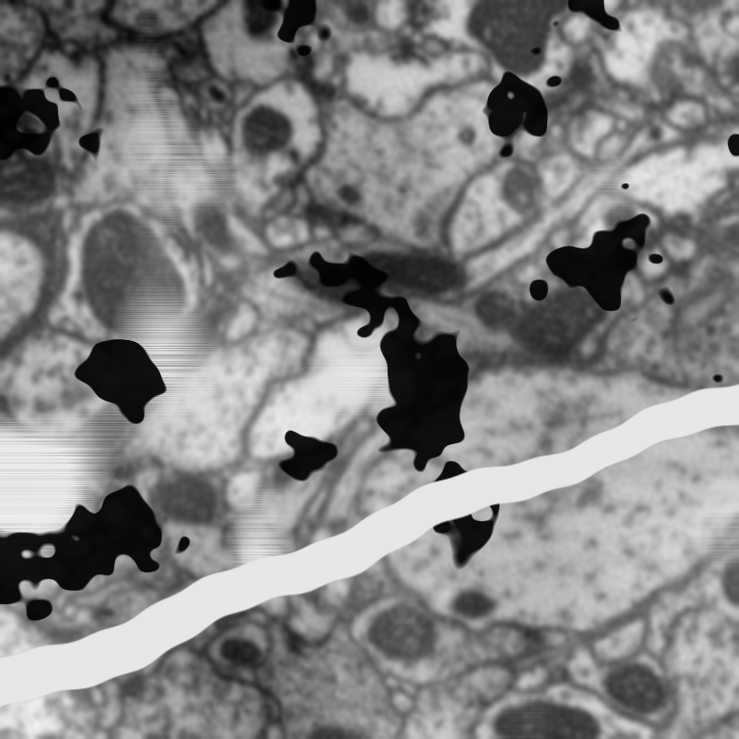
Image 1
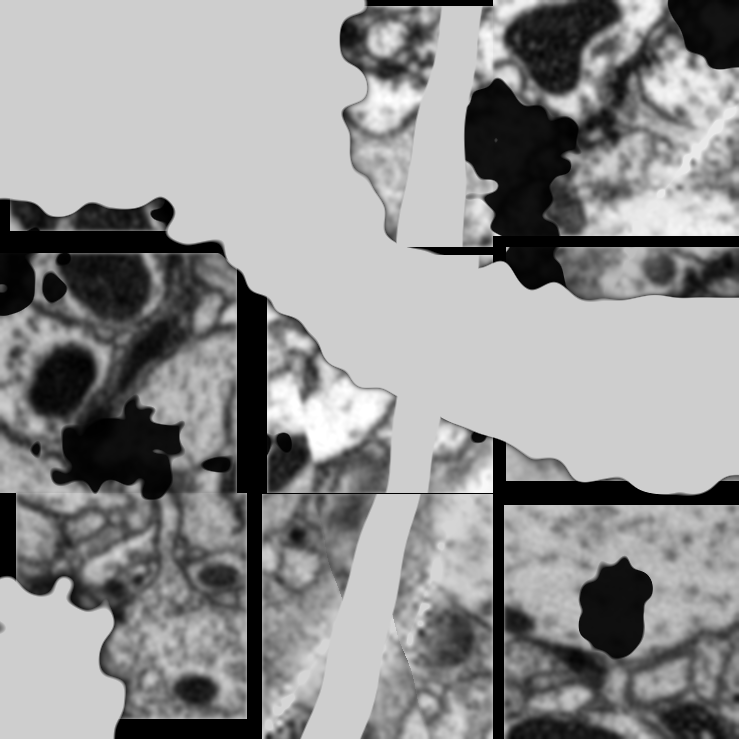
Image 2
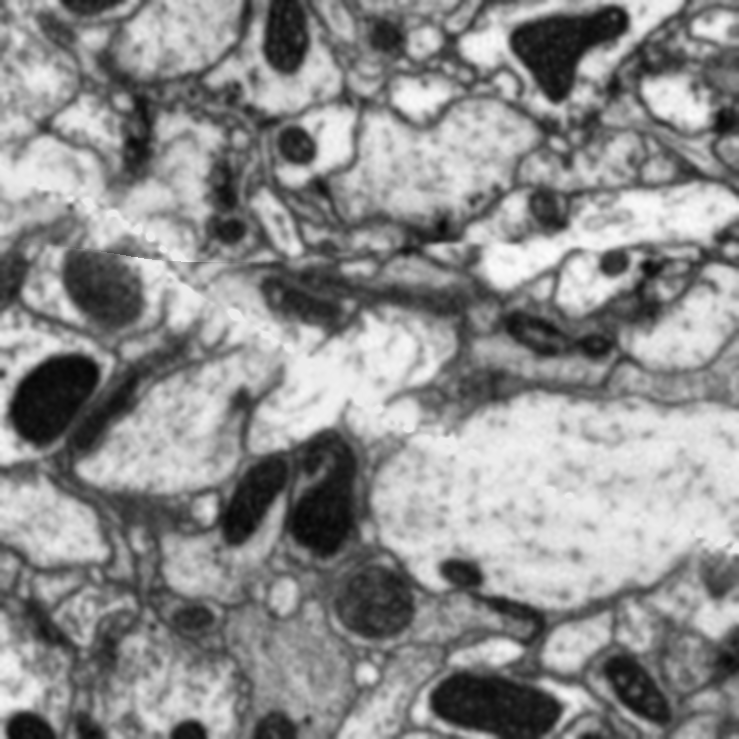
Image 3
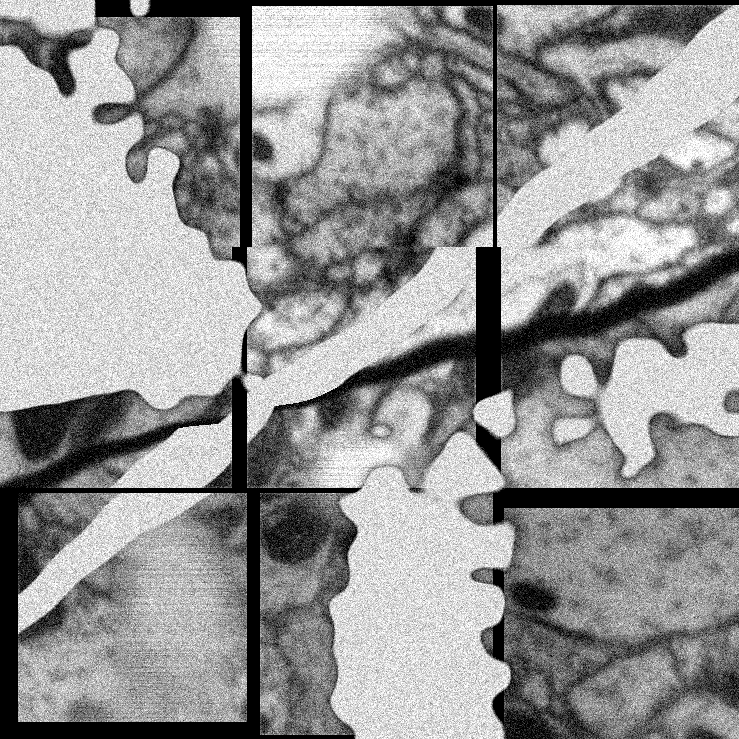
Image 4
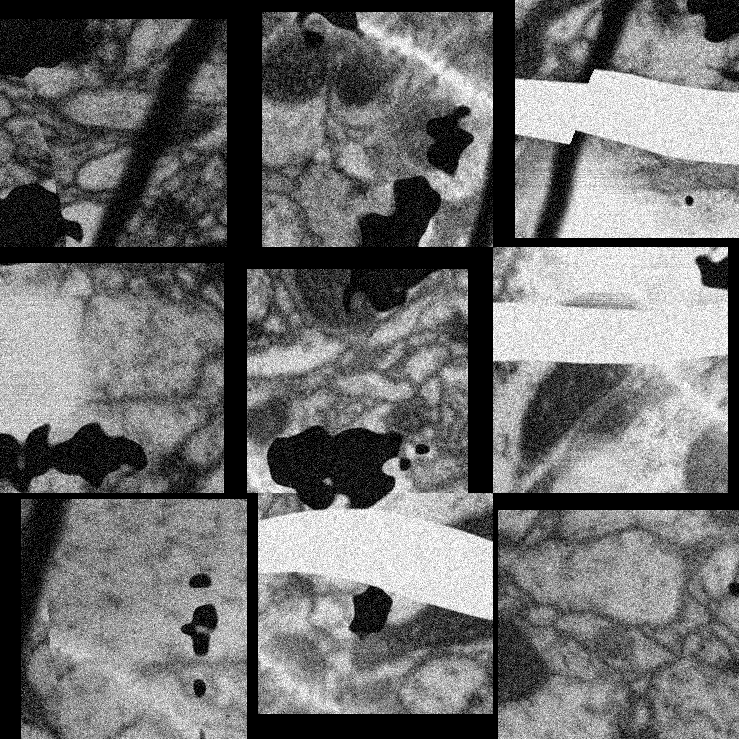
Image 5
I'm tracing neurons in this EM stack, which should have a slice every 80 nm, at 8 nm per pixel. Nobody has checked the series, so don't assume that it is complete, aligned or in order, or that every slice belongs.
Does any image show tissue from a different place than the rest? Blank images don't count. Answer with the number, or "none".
none

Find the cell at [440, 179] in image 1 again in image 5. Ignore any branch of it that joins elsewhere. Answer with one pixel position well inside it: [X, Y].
[132, 344]

